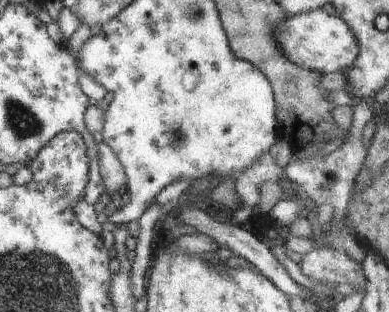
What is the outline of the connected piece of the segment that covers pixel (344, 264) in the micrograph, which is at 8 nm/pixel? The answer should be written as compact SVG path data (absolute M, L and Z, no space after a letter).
M319 247L304 254L300 272L315 281L347 283L365 286L361 264L357 264L347 253L331 247Z

